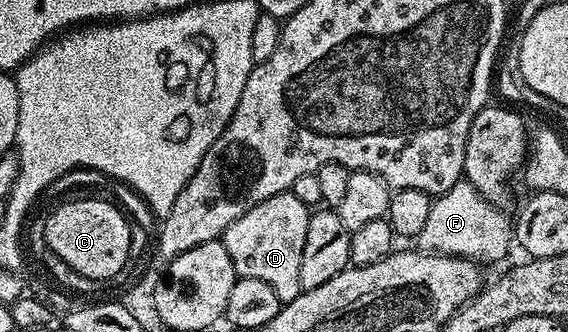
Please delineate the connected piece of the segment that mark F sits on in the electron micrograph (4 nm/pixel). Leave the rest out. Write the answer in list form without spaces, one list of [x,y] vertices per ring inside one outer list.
[[[464,180],[457,182],[447,192],[436,195],[431,204],[431,212],[427,216],[427,224],[423,224],[423,232],[419,232],[415,242],[422,251],[431,254],[450,254],[452,258],[472,258],[478,263],[501,262],[515,246],[515,226],[507,215],[501,211],[500,205],[487,201],[475,187]]]

